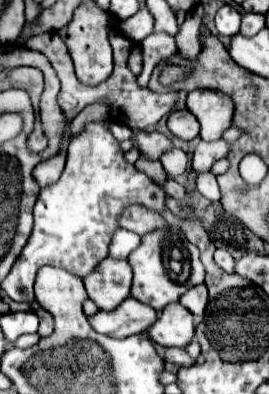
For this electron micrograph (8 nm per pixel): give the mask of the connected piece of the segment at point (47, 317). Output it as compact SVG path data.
M33 302L31 308L33 308L33 310L39 314L39 318L41 318L41 324L39 324L39 332L37 332L37 334L43 336L43 338L49 336L49 334L53 332L53 316L51 316L47 310L43 310L37 302Z

